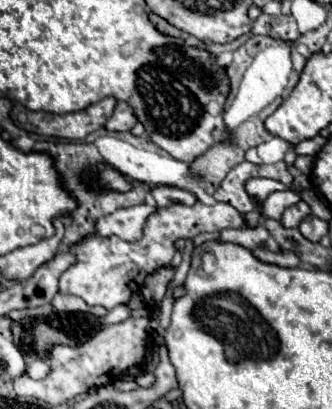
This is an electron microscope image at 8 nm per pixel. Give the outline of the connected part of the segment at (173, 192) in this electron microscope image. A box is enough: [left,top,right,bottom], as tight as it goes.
[152,185,196,207]

